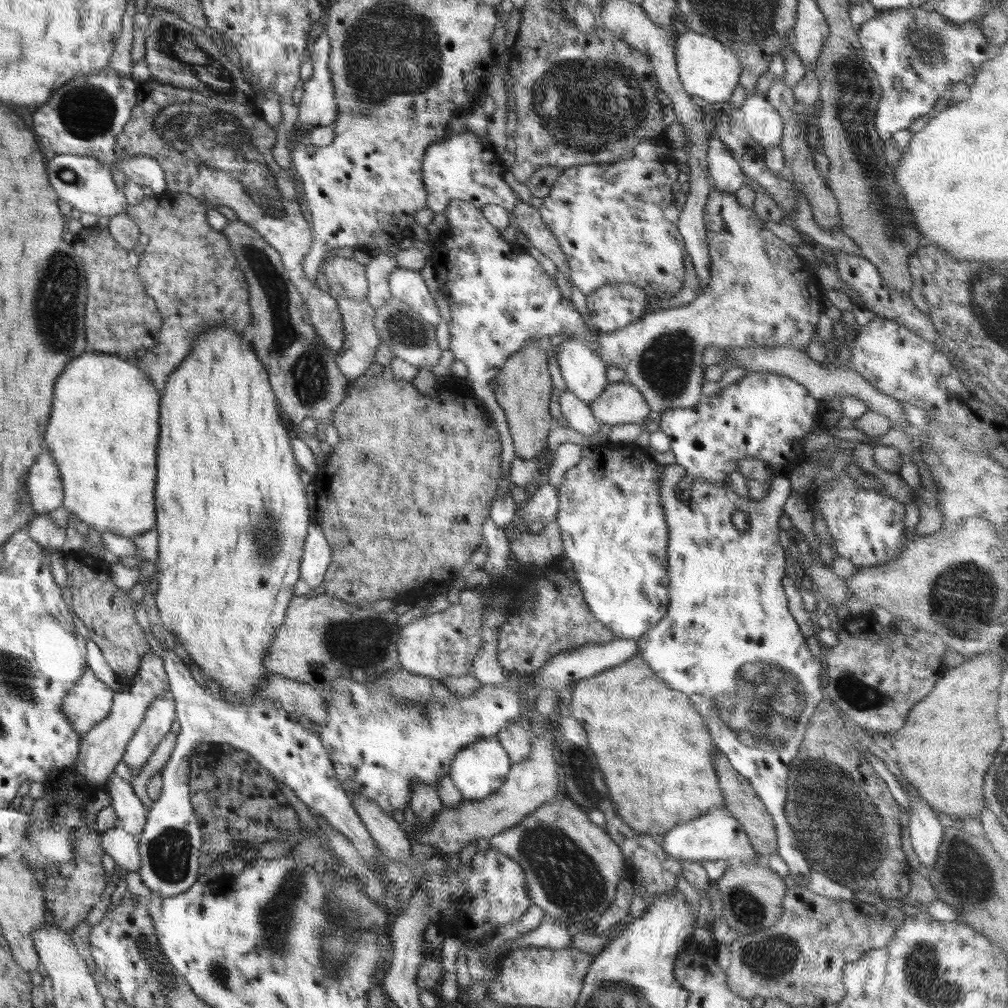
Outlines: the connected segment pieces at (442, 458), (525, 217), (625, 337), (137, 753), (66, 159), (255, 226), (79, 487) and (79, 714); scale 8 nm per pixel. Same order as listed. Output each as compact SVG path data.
M374 362L363 376L350 381L349 391L344 400L334 410L331 424L340 432L340 443L336 445L333 454L327 457L326 462L314 475L315 494L317 498L316 512L313 521L321 526L324 536L331 548L331 561L324 576L322 584L329 597L340 599L344 602L370 608L369 604L378 599L388 599L395 602L400 600L415 601L421 598L442 593L446 586L456 579L462 568L469 562L472 553L481 545L482 525L488 518L494 495L500 482L500 463L502 443L497 429L488 425L488 413L483 404L476 398L466 380L443 379L444 385L437 389L436 397L428 397L420 393L412 382L398 379L388 365Z
M518 200L514 204L514 209L510 210L510 212L516 218L518 227L526 235L530 245L552 260L558 273L564 274L564 277L570 280L571 271L567 257L563 254L552 232L549 232L546 224L544 224L538 209L524 203L522 200Z
M711 190L707 196L703 219L711 259L711 279L704 292L691 304L668 310L660 309L612 332L598 331L596 343L588 343L588 348L600 356L604 365L620 368L625 373L626 381L642 393L651 410L656 412L692 408L708 400L702 394L705 379L702 352L706 348L794 346L805 351L822 313L821 289L806 260L767 230L752 207L740 206L736 194Z
M166 690L150 704L140 727L134 732L123 754L123 760L116 764L114 774L128 784L132 783L164 736L171 732L172 724L177 720L175 706L176 702L170 690Z
M54 156L48 162L48 176L52 176L52 188L60 192L60 198L74 204L82 213L90 213L100 216L112 217L127 212L130 208L126 194L120 188L114 178L113 170L108 166L102 166L94 156Z
M153 79L140 83L140 86L143 95L132 111L130 122L118 136L114 148L115 156L124 160L139 154L148 154L162 166L167 192L178 190L188 193L202 200L208 209L218 205L232 208L232 212L240 221L250 226L272 249L279 252L286 274L306 307L308 322L312 324L316 336L330 352L339 352L344 338L344 322L337 307L336 297L333 293L320 290L316 281L310 282L303 272L302 264L312 243L311 225L304 219L296 200L296 186L299 181L294 171L282 169L272 157L274 143L280 140L280 136L276 135L276 126L268 124L262 118L253 98L245 104L234 100L212 100L194 89L158 84Z
M82 352L84 356L80 356L80 360L76 360L76 364L72 364L72 368L68 368L68 372L64 372L64 380L60 380L60 388L56 388L56 412L52 412L52 428L48 428L48 450L52 456L48 454L46 448L42 448L42 454L38 456L36 464L30 470L28 476L28 495L36 513L50 513L62 506L70 513L76 514L79 520L87 525L96 528L102 532L114 532L120 536L130 537L134 534L144 534L148 530L155 528L156 510L154 490L156 486L156 460L158 438L160 436L160 393L156 391L152 380L148 379L145 372L142 372L129 359L121 355L112 355L104 352Z
M92 669L84 672L84 680L76 684L76 692L68 696L67 718L73 730L82 737L109 716L114 703L115 692L99 680Z

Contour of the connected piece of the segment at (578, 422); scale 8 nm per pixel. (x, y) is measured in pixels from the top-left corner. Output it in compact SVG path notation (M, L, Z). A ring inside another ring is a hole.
M566 391L560 395L560 410L566 419L568 427L586 436L597 436L600 430L600 422L594 418L590 407L582 402L573 392Z

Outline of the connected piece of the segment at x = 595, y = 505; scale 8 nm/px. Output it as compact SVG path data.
M610 443L600 444L592 447L590 453L586 457L582 456L582 460L576 466L568 469L568 473L564 475L564 481L558 488L557 502L557 518L559 526L564 555L570 562L576 576L576 580L580 585L585 598L586 604L594 618L606 627L610 628L616 637L625 639L637 639L655 624L666 616L668 612L668 523L664 519L663 505L660 503L660 486L663 484L662 476L664 476L664 467L657 463L647 449L637 445L636 443L627 443L625 445L612 445Z

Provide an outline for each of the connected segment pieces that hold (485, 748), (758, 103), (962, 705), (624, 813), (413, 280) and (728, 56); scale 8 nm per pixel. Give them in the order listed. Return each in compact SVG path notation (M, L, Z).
M495 735L462 748L450 764L451 770L448 778L465 799L480 802L480 800L486 800L488 796L492 796L498 788L504 785L506 778L511 773L511 766L512 762L509 760L506 750L500 745Z
M749 95L739 108L742 110L743 127L763 147L779 147L782 140L782 116L764 95Z
M1007 649L968 657L957 667L948 669L934 685L926 698L910 710L901 730L891 735L894 750L898 753L899 770L915 787L920 797L935 809L947 823L961 823L968 814L980 815L984 810L984 774L992 764L992 758L1003 742L997 720L999 684Z
M640 655L632 656L630 660L624 660L622 664L614 666L610 670L600 672L596 676L578 680L573 687L571 695L571 702L569 704L570 716L586 728L586 732L588 732L588 744L590 744L592 752L598 758L598 764L602 768L604 780L606 780L606 786L610 790L610 798L614 802L614 808L616 808L618 816L622 816L622 821L632 827L632 829L651 836L664 835L676 825L684 824L685 822L694 820L696 817L701 817L710 809L724 806L723 793L719 786L715 767L712 765L713 757L717 754L717 747L713 742L709 727L705 724L703 717L695 710L689 696L670 688Z
M398 268L388 278L388 287L392 298L408 304L412 311L432 326L436 327L441 322L439 307L431 296L426 282L422 280L420 272Z
M682 30L682 32L677 34L675 39L675 58L676 70L684 90L690 95L700 96L708 103L729 100L742 74L742 65L736 53L712 37L690 30L688 32Z

